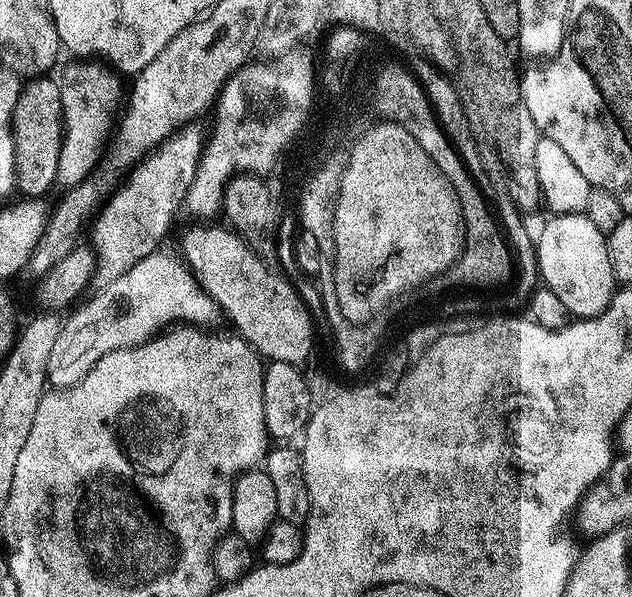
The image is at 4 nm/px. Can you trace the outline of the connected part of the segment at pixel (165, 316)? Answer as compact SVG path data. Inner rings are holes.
M154 252L137 260L117 280L106 283L84 304L80 310L71 314L71 319L64 321L59 327L57 340L53 340L53 352L49 352L47 365L47 381L52 387L62 388L77 384L101 360L101 356L109 356L109 352L117 352L121 348L133 348L156 337L160 332L174 327L176 324L186 324L196 328L211 328L221 311L211 296L201 288L191 272L191 267L178 257L170 258L162 252Z

